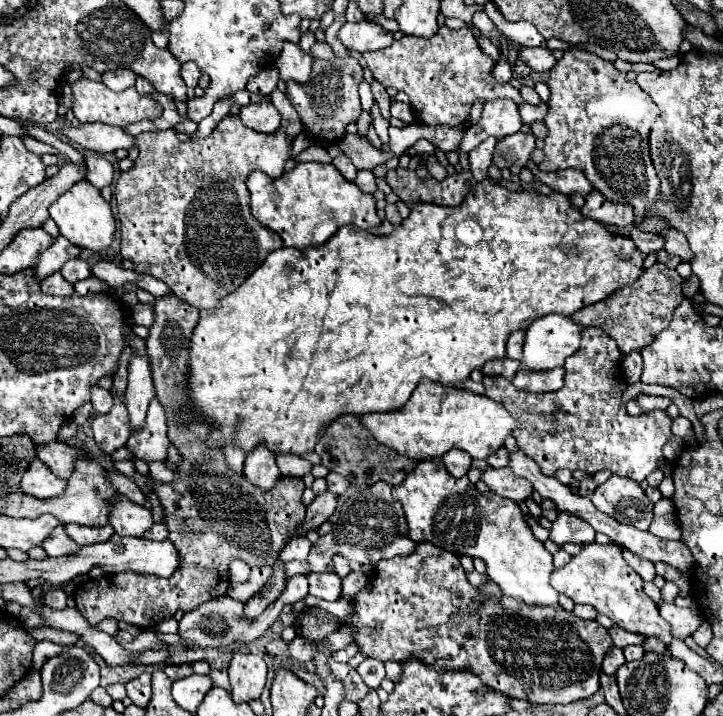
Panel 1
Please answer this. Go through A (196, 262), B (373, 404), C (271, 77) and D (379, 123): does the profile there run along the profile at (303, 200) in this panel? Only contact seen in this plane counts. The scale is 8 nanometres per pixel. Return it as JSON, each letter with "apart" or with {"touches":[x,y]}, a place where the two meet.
{"A":{"touches":[250,205]},"B":{"touches":[329,238]},"C":"apart","D":"apart"}

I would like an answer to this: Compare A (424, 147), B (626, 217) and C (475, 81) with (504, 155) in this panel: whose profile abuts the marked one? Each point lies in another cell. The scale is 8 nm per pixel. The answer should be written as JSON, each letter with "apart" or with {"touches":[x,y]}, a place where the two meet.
{"A":"apart","B":"apart","C":"apart"}

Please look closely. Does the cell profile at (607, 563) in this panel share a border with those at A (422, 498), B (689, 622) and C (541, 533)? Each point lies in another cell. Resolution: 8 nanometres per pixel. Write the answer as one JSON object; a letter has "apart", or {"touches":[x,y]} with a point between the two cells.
{"A":{"touches":[551,584]},"B":{"touches":[666,621]},"C":"apart"}

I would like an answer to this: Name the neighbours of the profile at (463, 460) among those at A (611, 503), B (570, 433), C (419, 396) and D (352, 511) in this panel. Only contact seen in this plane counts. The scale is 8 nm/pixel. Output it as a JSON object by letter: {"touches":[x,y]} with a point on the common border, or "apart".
{"A":"apart","B":"apart","C":{"touches":[460,450]},"D":"apart"}

